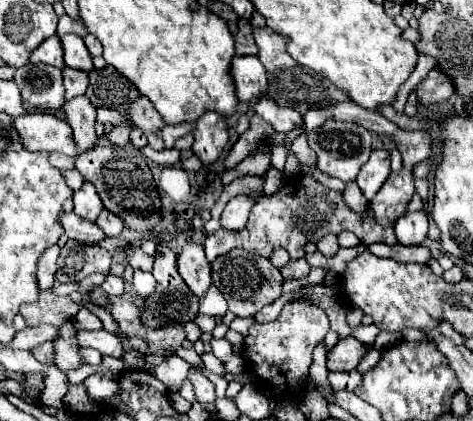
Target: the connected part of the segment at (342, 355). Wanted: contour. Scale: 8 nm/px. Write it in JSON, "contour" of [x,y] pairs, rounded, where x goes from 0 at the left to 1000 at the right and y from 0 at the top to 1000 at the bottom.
{"contour":[[[742,798],[721,803],[691,836],[691,874],[700,874],[700,879],[725,879],[725,884],[751,879],[751,869],[767,850],[767,841],[772,841],[772,822],[763,812],[755,812]]]}

